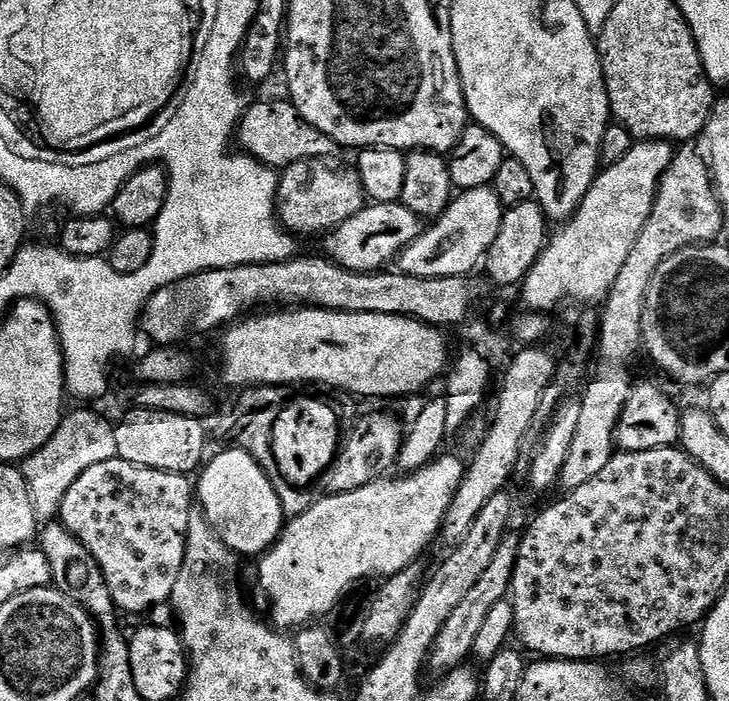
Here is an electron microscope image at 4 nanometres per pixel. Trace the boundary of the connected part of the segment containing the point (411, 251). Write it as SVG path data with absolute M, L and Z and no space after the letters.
M491 186L463 189L448 209L429 223L429 228L427 225L414 242L401 250L399 271L414 278L454 278L475 273L475 268L483 265L490 246L494 246L494 238L498 238L505 211L504 203Z

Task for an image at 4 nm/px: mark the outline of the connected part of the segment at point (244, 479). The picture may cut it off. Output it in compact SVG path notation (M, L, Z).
M228 446L211 460L212 457L199 473L200 484L198 480L198 502L204 507L210 526L237 557L263 556L279 540L286 523L282 502L270 478L250 454L235 446Z

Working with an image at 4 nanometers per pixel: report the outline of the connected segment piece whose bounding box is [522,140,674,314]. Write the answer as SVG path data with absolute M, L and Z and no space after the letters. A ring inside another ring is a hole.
M642 140L633 143L630 154L622 158L622 162L614 162L607 165L597 175L596 180L590 186L586 198L578 206L578 210L570 220L565 220L560 228L551 233L550 239L545 244L538 262L530 270L530 274L524 279L522 291L524 291L524 308L545 314L552 314L563 300L577 300L580 306L590 306L594 300L603 301L608 291L614 286L614 280L619 270L626 263L634 242L638 242L638 234L646 226L646 218L650 218L652 203L656 197L656 191L660 185L662 174L670 166L674 155L674 148L667 140Z

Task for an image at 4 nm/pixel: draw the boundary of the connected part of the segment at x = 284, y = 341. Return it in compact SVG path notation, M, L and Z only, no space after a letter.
M292 306L287 310L249 315L231 325L224 334L224 349L220 352L224 365L220 372L225 382L235 390L243 390L249 385L329 384L356 396L408 396L441 375L440 380L450 364L445 333L409 316L350 314L311 306Z

